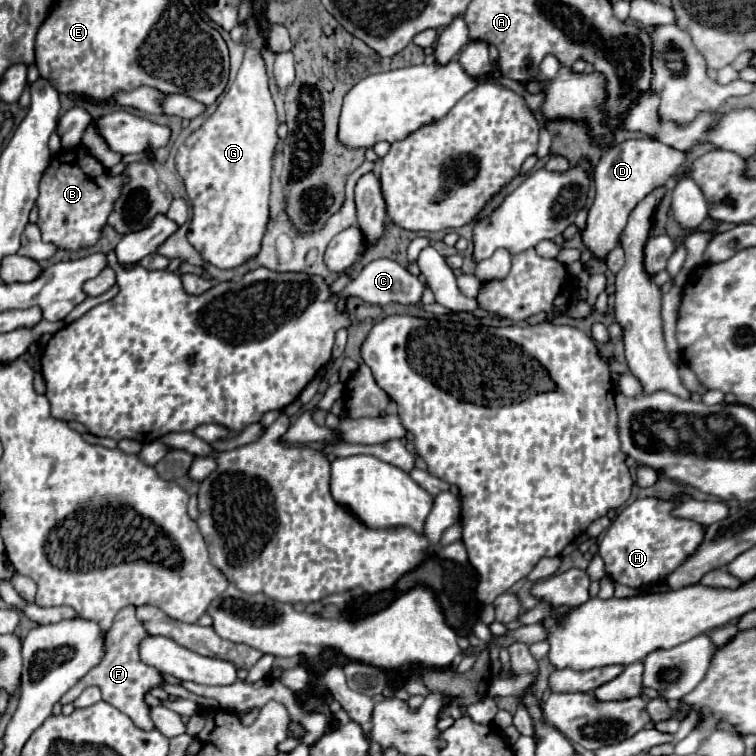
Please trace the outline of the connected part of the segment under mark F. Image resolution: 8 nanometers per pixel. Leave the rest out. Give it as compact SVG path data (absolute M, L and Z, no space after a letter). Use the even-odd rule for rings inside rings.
M128 605L124 607L110 631L106 633L104 637L104 657L102 661L92 667L62 699L60 703L66 705L66 703L72 703L74 699L78 699L78 695L90 687L90 685L96 685L100 691L102 691L102 699L106 703L112 703L116 709L120 709L124 715L128 715L132 719L132 723L136 723L136 727L144 729L144 731L152 731L154 729L154 723L148 715L148 705L144 703L144 693L148 693L152 687L158 687L162 683L162 677L160 677L160 671L156 671L154 667L148 667L146 663L140 661L138 657L138 643L140 639L144 639L144 635L148 635L144 631L144 625L136 619L136 607L134 605Z

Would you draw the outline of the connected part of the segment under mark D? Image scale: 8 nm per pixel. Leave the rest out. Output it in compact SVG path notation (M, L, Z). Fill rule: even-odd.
M628 139L606 151L594 169L596 199L588 211L586 229L582 231L586 247L592 249L596 257L604 259L618 245L618 237L636 203L640 203L640 199L644 199L650 191L662 187L672 175L676 175L684 161L684 151L668 147L656 139Z

